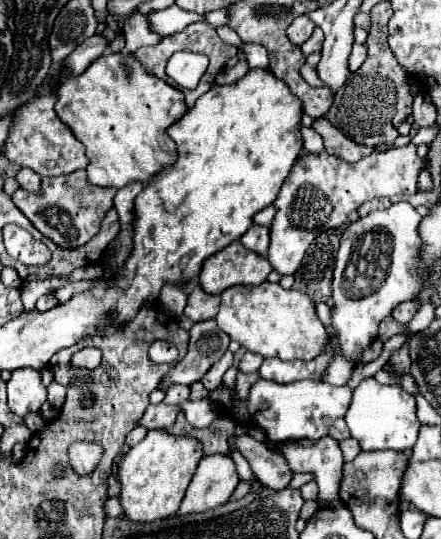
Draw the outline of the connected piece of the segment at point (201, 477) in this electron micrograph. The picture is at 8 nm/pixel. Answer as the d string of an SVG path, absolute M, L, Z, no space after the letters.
M229 455L203 457L181 503L179 515L207 511L225 503L233 495L239 481L237 467Z

